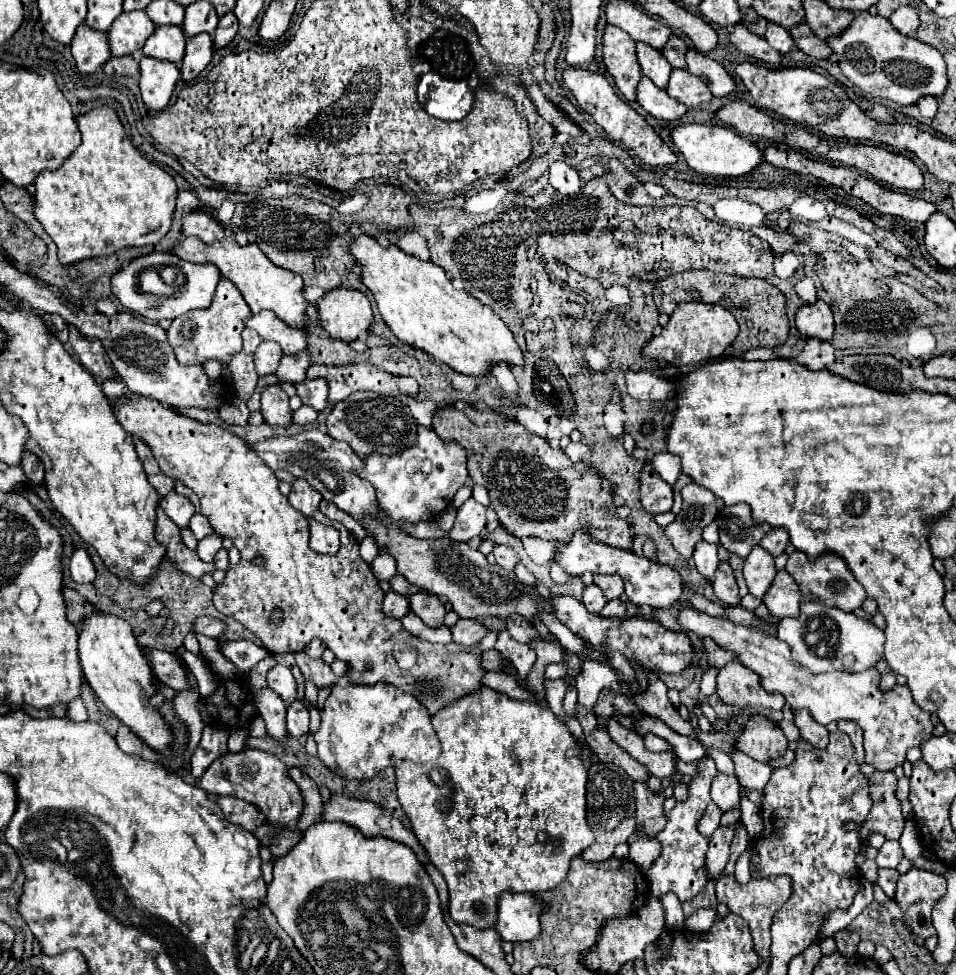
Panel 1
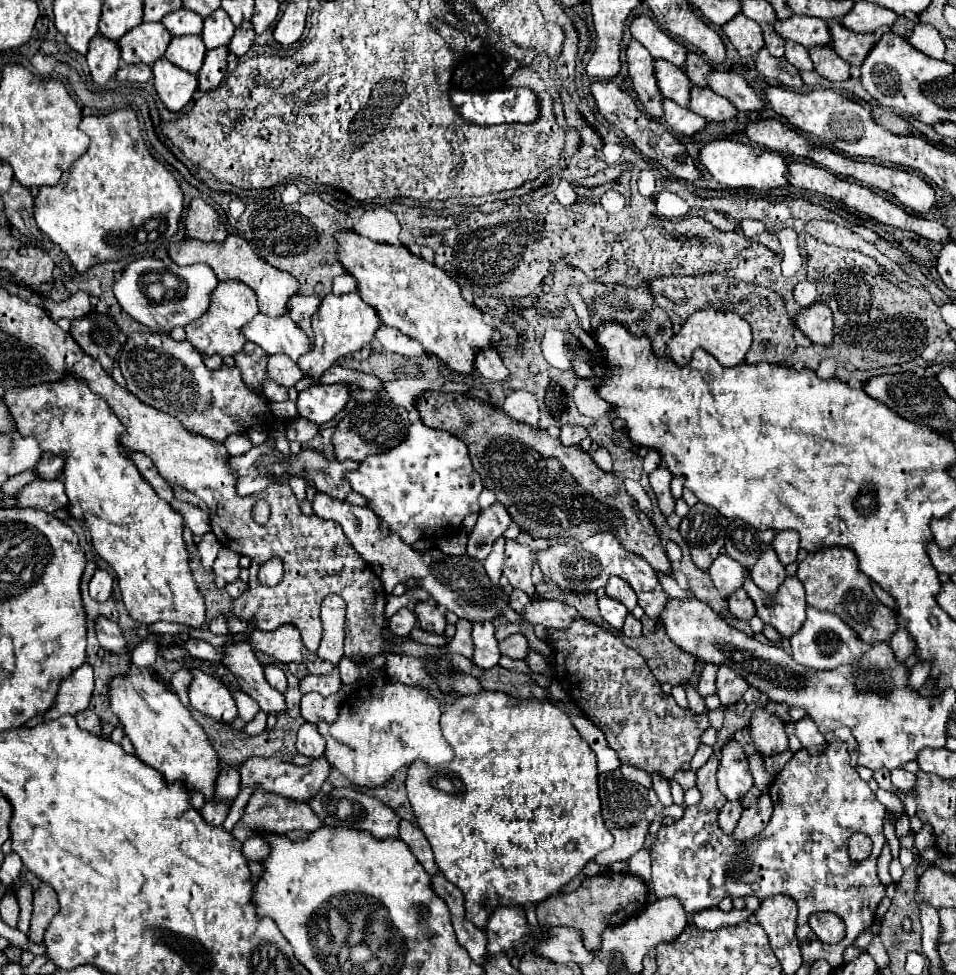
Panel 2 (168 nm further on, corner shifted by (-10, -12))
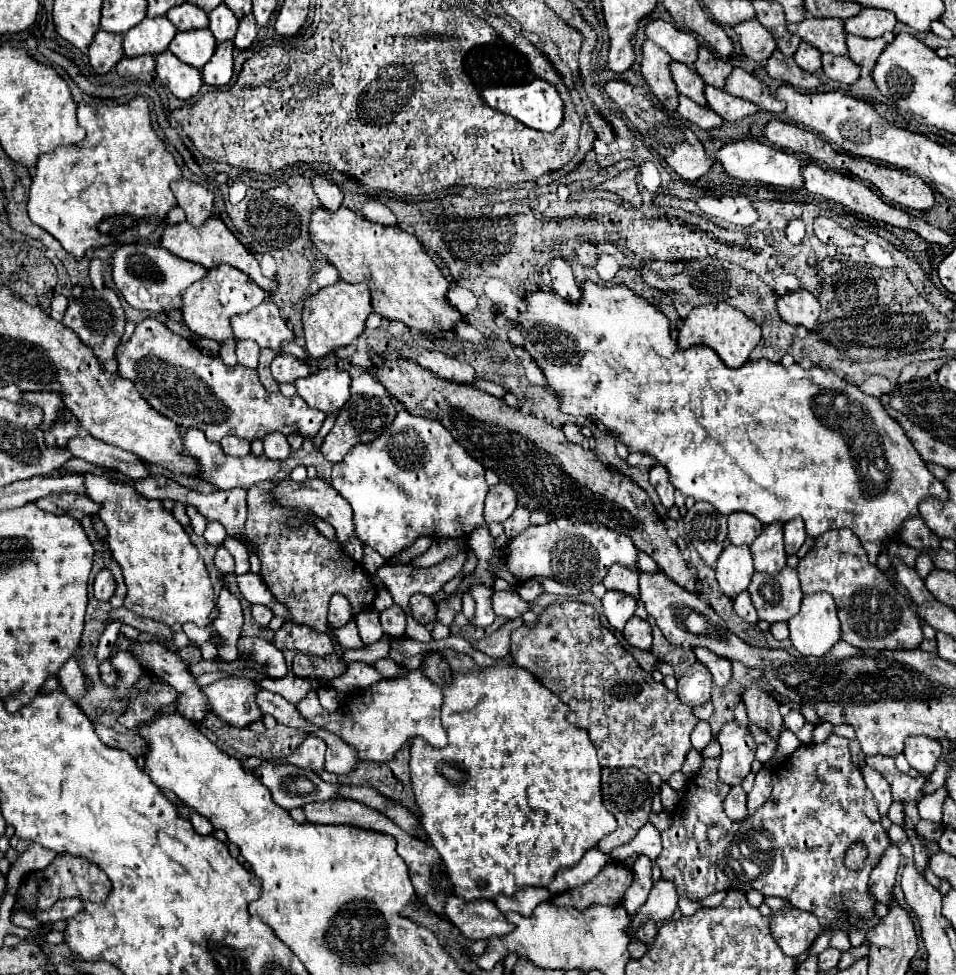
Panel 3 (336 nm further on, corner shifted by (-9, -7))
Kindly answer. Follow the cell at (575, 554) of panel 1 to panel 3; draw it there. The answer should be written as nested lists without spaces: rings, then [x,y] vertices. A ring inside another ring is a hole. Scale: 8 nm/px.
[[[555,521],[545,525],[529,525],[521,535],[509,541],[503,553],[507,557],[509,571],[521,581],[529,577],[549,577],[563,585],[575,585],[581,591],[587,591],[595,583],[601,583],[613,563],[631,567],[639,573],[639,551],[633,541],[627,535],[619,535],[613,529],[597,523],[569,525],[565,531],[561,531]]]

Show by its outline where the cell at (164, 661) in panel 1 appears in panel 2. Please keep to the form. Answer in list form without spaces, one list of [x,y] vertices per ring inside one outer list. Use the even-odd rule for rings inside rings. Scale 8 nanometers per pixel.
[[[190,670],[190,672],[194,676],[188,688],[192,708],[214,718],[216,722],[232,724],[238,718],[238,708],[232,692],[220,680],[204,674],[202,670]]]

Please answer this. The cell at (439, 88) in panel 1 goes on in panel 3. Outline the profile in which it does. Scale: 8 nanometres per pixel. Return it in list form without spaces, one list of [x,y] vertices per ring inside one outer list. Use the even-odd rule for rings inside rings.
[[[533,79],[531,83],[525,83],[525,85],[487,87],[479,91],[479,97],[491,109],[503,115],[511,115],[513,119],[537,131],[553,131],[561,125],[561,119],[563,119],[563,103],[557,89],[551,83],[541,79]]]

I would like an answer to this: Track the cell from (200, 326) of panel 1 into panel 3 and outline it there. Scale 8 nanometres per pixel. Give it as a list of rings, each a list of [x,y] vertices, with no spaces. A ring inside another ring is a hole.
[[[221,265],[213,271],[209,271],[205,279],[195,281],[189,289],[185,289],[185,297],[183,297],[185,309],[181,313],[183,313],[185,325],[195,335],[225,343],[225,341],[233,339],[233,329],[229,325],[229,319],[237,313],[251,311],[253,307],[263,303],[263,299],[265,299],[265,291],[257,283],[253,283],[243,271],[229,267],[229,265],[225,265],[225,267]]]

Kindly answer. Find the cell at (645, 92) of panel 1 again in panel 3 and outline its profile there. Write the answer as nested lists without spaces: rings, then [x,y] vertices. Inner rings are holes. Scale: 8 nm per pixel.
[[[679,95],[679,105],[677,105],[677,113],[695,123],[701,129],[711,129],[711,127],[719,127],[723,123],[721,117],[717,117],[717,113],[713,113],[709,107],[701,107],[689,99],[685,99],[683,95]]]

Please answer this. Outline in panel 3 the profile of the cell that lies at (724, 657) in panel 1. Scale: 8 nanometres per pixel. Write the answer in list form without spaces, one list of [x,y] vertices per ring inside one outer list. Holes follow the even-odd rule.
[[[695,661],[679,679],[679,687],[677,687],[677,697],[689,705],[703,705],[705,701],[711,699],[711,689],[713,689],[713,677],[709,673],[709,669]]]

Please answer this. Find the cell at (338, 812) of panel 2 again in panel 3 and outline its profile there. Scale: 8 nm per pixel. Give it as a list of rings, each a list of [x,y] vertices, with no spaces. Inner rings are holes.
[[[267,761],[255,769],[255,773],[259,781],[269,787],[273,801],[287,811],[311,801],[341,799],[339,785],[325,783],[315,771],[309,769]]]

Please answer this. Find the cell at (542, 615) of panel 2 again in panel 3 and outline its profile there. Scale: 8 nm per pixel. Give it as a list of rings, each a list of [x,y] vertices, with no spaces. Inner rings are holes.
[[[495,591],[493,593],[493,611],[505,619],[517,619],[531,609],[531,603],[523,601],[515,591]]]

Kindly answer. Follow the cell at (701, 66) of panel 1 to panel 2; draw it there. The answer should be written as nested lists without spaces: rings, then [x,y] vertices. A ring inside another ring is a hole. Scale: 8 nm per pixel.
[[[714,70],[708,74],[708,86],[716,94],[728,98],[740,112],[762,110],[766,106],[766,102],[750,88],[750,84],[740,74]]]

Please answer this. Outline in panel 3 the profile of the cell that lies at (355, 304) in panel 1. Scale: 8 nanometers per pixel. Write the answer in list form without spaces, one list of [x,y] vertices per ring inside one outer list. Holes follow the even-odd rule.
[[[339,281],[335,285],[319,289],[315,295],[307,297],[303,307],[303,329],[305,329],[305,349],[311,359],[323,359],[339,347],[353,343],[365,329],[365,321],[371,313],[371,293],[367,285],[351,285]]]

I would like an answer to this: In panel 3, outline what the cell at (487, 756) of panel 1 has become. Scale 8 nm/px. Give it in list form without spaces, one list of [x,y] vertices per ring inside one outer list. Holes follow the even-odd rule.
[[[491,665],[475,673],[453,673],[453,683],[443,689],[443,709],[441,709],[441,721],[449,735],[449,745],[445,749],[431,749],[431,745],[425,745],[423,741],[411,743],[411,787],[415,793],[415,801],[419,805],[419,819],[421,827],[425,829],[431,845],[439,851],[447,875],[451,877],[451,883],[455,887],[457,897],[465,901],[477,901],[477,899],[493,899],[499,893],[503,895],[515,895],[517,891],[523,891],[527,887],[547,887],[559,869],[575,867],[585,851],[595,847],[605,835],[613,833],[617,829],[615,817],[603,807],[601,799],[601,765],[597,761],[597,749],[589,741],[587,731],[569,723],[569,707],[551,693],[545,685],[541,685],[529,671],[517,665]]]

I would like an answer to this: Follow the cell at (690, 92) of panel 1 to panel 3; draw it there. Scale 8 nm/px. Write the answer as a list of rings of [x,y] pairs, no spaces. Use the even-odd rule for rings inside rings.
[[[705,85],[705,99],[707,99],[707,107],[713,109],[717,115],[721,115],[725,121],[737,121],[757,111],[757,105],[753,105],[751,101],[737,99],[727,91],[711,85]]]

